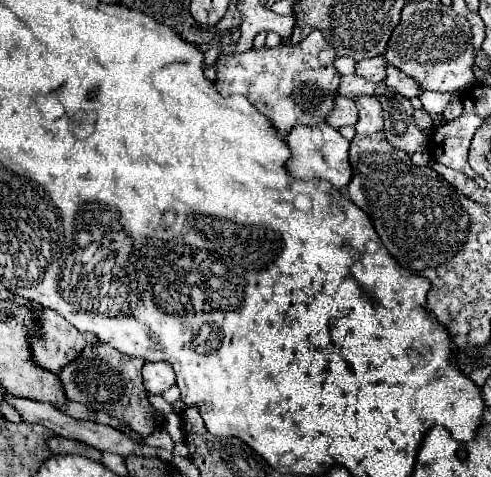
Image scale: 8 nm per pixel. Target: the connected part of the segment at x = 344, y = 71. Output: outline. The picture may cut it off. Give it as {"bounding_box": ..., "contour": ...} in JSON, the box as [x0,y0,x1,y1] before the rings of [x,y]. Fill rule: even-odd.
{"bounding_box":[335,57,355,75],"contour":[[[337,57],[335,59],[335,67],[341,75],[353,75],[355,73],[355,59],[347,59],[347,57]]]}

